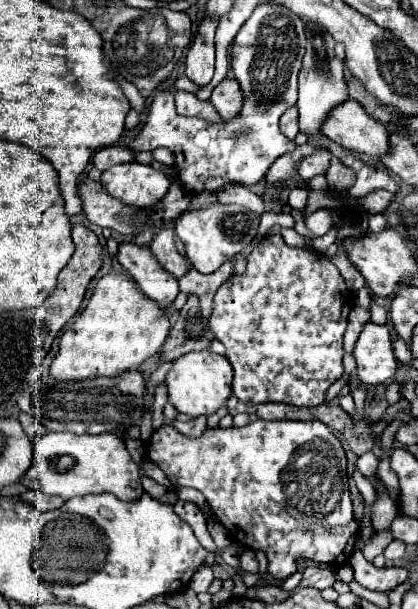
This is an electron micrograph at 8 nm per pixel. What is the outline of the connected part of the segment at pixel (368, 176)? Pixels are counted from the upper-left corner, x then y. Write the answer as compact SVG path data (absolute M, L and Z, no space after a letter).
M348 153L348 155L342 155L340 161L342 161L342 165L352 167L358 173L358 179L356 179L354 187L350 187L346 191L348 197L366 197L370 191L382 189L382 187L386 187L390 193L398 191L398 185L396 185L394 179L390 179L384 171L372 167L370 163L364 163L360 157Z

